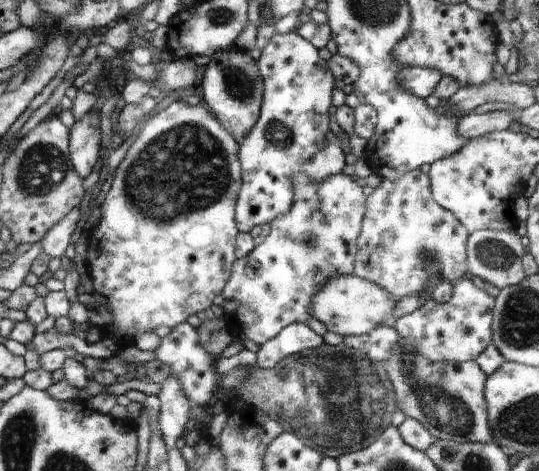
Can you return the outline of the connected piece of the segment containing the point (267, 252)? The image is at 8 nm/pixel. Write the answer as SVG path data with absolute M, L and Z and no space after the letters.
M342 172L316 181L307 173L296 173L294 203L291 208L272 220L270 233L262 243L244 257L236 260L227 287L221 293L225 321L233 342L242 342L256 349L274 339L287 325L306 323L310 315L311 297L323 287L328 279L352 274L355 268L357 239L361 232L366 211L364 193L356 181Z

